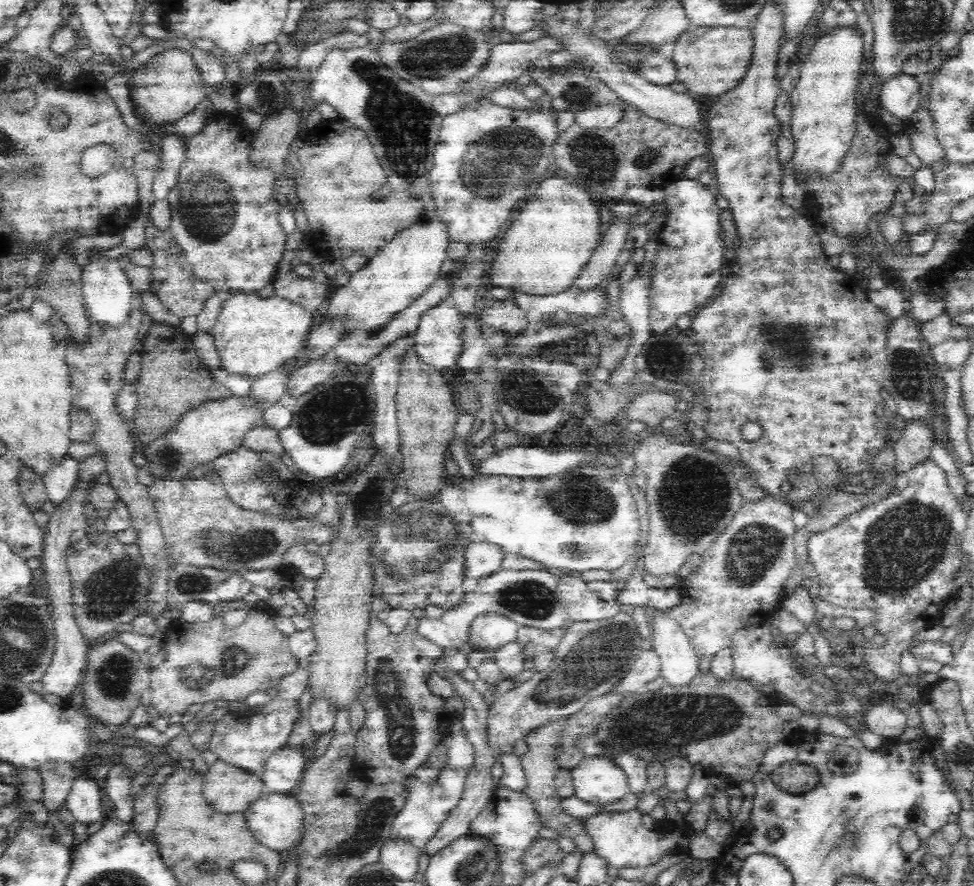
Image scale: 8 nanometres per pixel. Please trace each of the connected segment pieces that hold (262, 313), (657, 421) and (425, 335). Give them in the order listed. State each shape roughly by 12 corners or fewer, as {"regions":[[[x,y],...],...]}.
{"regions":[[[278,296],[225,297],[220,368],[252,382],[302,352],[315,314]],[[643,391],[626,408],[627,422],[660,429],[682,394]],[[445,300],[413,336],[422,362],[457,371],[461,316]]]}

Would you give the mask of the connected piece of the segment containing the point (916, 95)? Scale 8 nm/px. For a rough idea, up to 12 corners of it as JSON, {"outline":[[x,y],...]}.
{"outline":[[900,72],[879,98],[890,114],[908,118],[921,106],[920,78]]}

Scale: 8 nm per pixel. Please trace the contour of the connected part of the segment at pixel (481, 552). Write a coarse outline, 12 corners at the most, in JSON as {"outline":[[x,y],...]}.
{"outline":[[472,541],[464,579],[497,572],[503,554],[496,544]]}

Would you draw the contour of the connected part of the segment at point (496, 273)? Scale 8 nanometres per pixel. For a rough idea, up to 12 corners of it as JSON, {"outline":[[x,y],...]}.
{"outline":[[549,174],[492,254],[493,286],[542,297],[600,244],[588,191]]}

